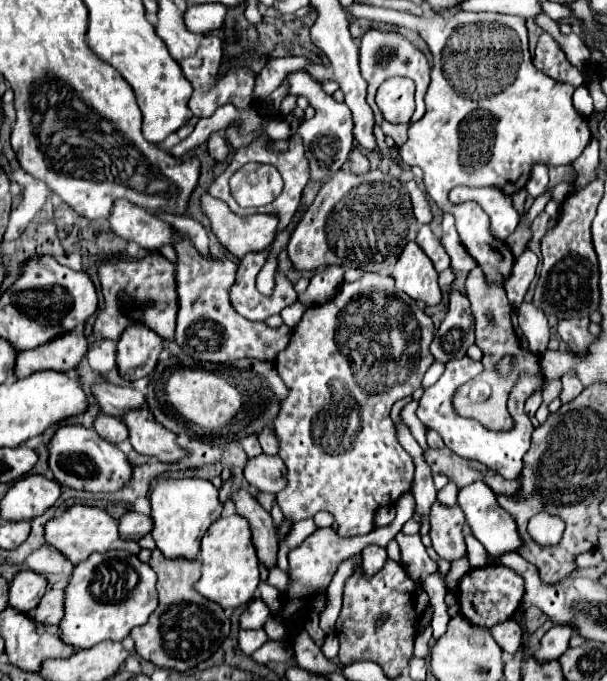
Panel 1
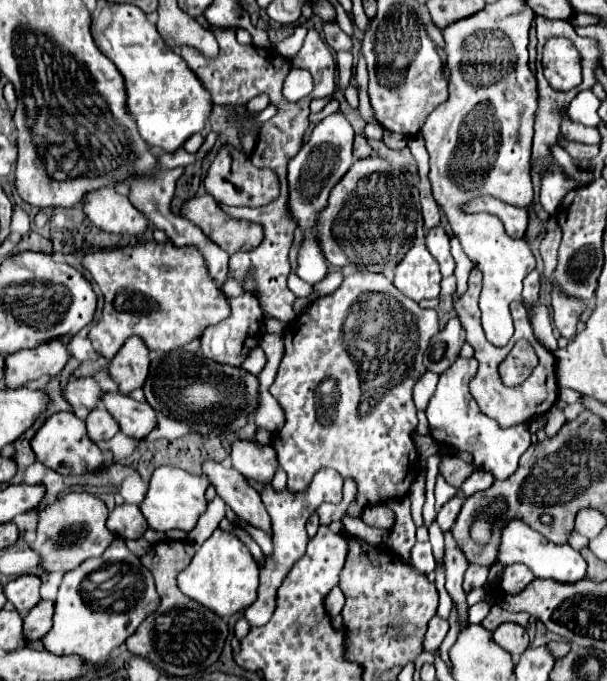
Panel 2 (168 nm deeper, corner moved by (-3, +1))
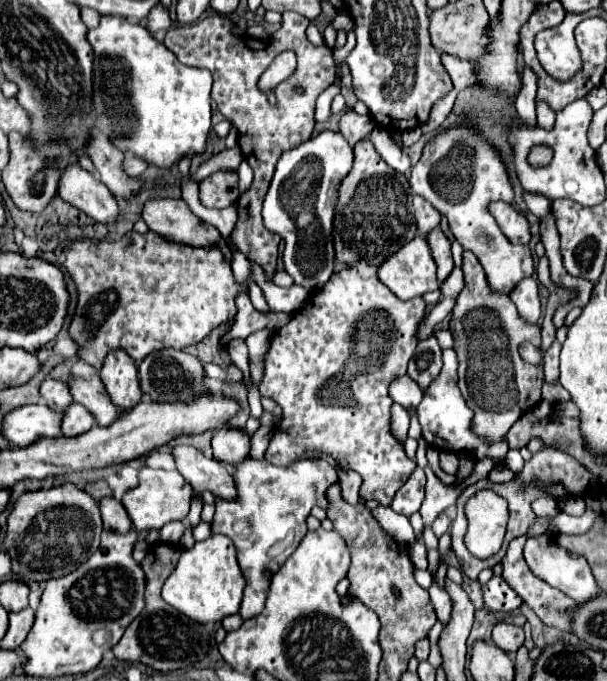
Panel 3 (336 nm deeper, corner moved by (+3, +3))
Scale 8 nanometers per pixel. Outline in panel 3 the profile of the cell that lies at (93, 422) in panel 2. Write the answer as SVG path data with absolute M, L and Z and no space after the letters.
M72 403L72 405L64 411L64 421L62 421L64 437L82 435L82 433L90 431L94 425L96 425L94 415L92 415L86 407L82 407L82 405L78 405L78 403Z

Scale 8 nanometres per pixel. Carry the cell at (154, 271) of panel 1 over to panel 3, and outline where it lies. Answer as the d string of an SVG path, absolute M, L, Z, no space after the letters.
M130 231L120 241L72 241L64 249L64 267L72 275L78 287L78 307L70 323L72 339L82 347L78 355L82 361L100 369L104 357L112 349L126 349L128 355L138 363L152 351L174 347L184 349L202 341L212 329L236 317L234 297L246 291L244 285L236 283L230 265L224 261L220 249L212 247L190 247L162 239L148 231L144 235Z

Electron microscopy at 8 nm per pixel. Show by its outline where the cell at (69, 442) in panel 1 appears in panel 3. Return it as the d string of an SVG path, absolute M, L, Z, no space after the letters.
M24 405L24 407L18 407L4 417L2 433L14 447L28 447L30 443L34 443L42 437L50 437L50 439L60 437L62 435L60 425L62 425L62 411L54 411L46 405Z

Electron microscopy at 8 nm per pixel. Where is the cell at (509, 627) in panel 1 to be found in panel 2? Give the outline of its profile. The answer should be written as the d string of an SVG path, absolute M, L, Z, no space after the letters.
M502 623L496 631L494 631L494 641L506 649L508 653L524 653L528 647L528 633L524 627L516 625L516 623Z

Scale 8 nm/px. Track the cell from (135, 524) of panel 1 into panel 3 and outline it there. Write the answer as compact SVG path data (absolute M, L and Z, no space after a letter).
M104 497L100 501L100 513L102 513L104 529L126 533L126 531L132 531L132 527L134 527L130 523L130 517L128 517L124 505L114 497Z

